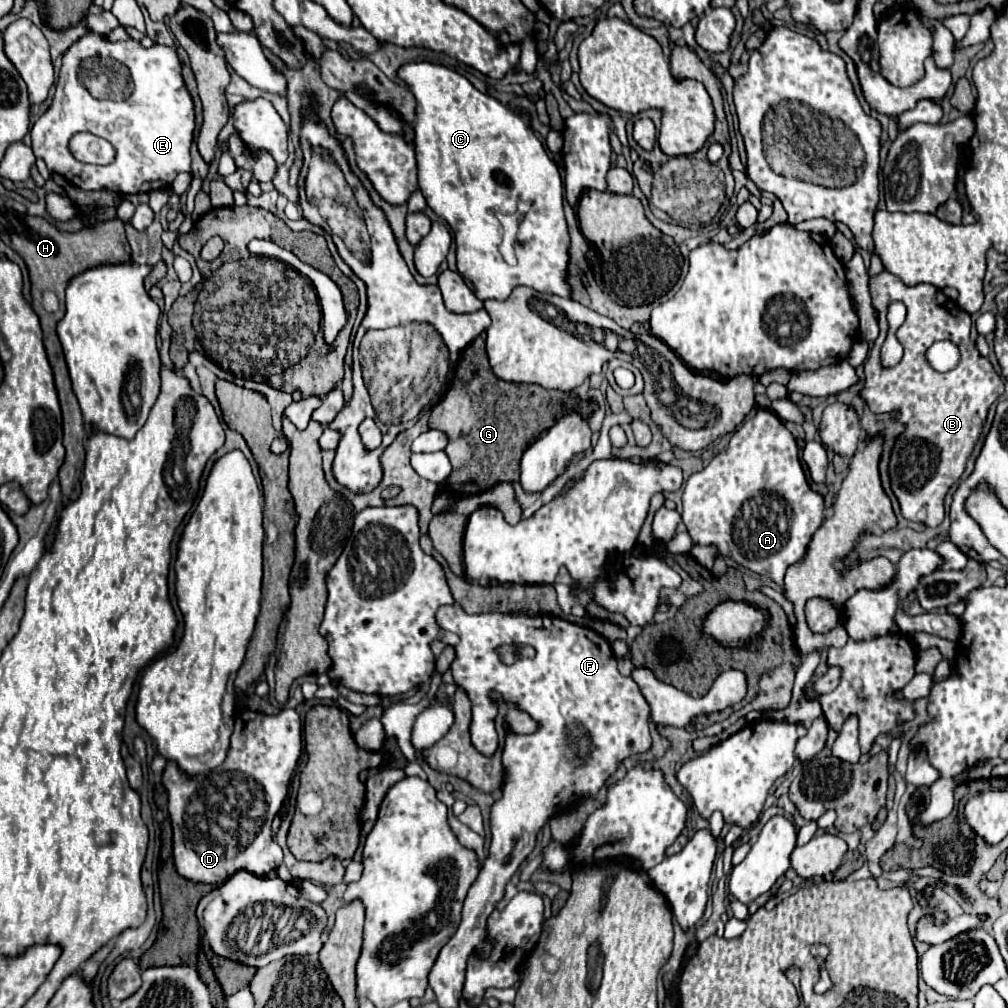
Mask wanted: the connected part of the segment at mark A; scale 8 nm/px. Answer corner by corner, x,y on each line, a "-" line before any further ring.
759,409
755,417
747,419
733,433
725,453
715,455
705,469
687,479
681,519
693,543
713,545
719,557
731,557
741,567
783,585
787,569
803,561
813,533
821,527
823,509
823,497
815,493
805,479
795,437
773,411

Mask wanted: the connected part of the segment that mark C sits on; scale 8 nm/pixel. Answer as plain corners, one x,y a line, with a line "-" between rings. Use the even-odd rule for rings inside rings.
407,63
399,69
399,77
409,85
411,93
415,95
417,99
417,119
415,119
415,147
417,147
417,167
419,167
419,187
427,199
427,205
441,217
449,223
453,235
455,235
455,245
457,245
457,269
461,273
461,277
465,279
465,283
473,289
473,293
481,299
481,301
487,301
487,299
497,299
497,301
505,301
509,299
513,287
517,285
527,285
539,293
547,293
547,295
559,295
559,297
571,297
571,285
567,283
567,265
569,265
569,231
567,231
567,223
565,223
565,215
563,215
563,181
561,181
561,175
559,175
559,169
557,165
549,159
549,155
545,153
541,141
535,137
533,129
531,129
531,117
527,111
519,109
519,111
513,111
509,107
505,107
501,101
497,101
495,97
487,95
487,93
481,93
477,91
463,75
443,67
443,65
433,65
433,63
-
520,201
529,201
531,203
531,209
527,213
527,235
535,235
535,245
533,241
527,241
527,249
519,255
519,263
517,267
511,267
503,261
501,253
499,253
499,243
501,243
501,225
497,219
493,219
493,211
499,211
499,213
517,213
518,204

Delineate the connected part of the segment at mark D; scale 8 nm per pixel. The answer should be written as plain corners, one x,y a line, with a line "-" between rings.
283,709
279,715
241,711
235,719
229,757
207,775
187,779
175,763
167,763
163,785
169,795
169,815
173,823
173,857
177,873
195,883
223,883
237,871
249,871
265,877
283,863
283,851
271,837
271,823
283,805
289,779
303,751
302,721
295,709

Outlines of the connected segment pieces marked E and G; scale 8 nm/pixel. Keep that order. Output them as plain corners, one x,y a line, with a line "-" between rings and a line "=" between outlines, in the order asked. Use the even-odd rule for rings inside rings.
85,33
77,41
69,45
69,49
63,53
63,65
61,65
59,79
56,83
55,94
51,107
41,115
41,119
31,129
33,139
33,153
41,157
47,163
47,169
53,173
63,175
69,183
77,185
79,189
87,191
99,191
107,189
121,195
133,195
133,193
149,193
153,189
169,189
173,179
179,173
191,173
191,155
189,145
193,141
193,129
195,129
195,109
193,99
187,91
187,85
181,75
181,63
177,59
177,53
173,47
167,45
155,45
151,49
141,47
139,41
107,41
103,35
97,33
-
95,57
111,57
125,65
133,79
133,91
123,101
111,101
111,99
95,99
79,79
81,65
95,65
-
79,131
89,131
93,135
105,137
115,147
115,159
109,165
89,165
77,161
69,151
69,139
71,135
=
479,335
461,355
457,373
447,395
433,407
429,427
449,437
445,447
453,471
443,481
441,491
451,497
469,497
487,491
497,483
519,481
519,463
523,451
551,427
553,419
561,419
567,411
575,411
589,419
597,403
581,403
571,393
549,391
541,385
507,383
495,377
485,353
485,335

